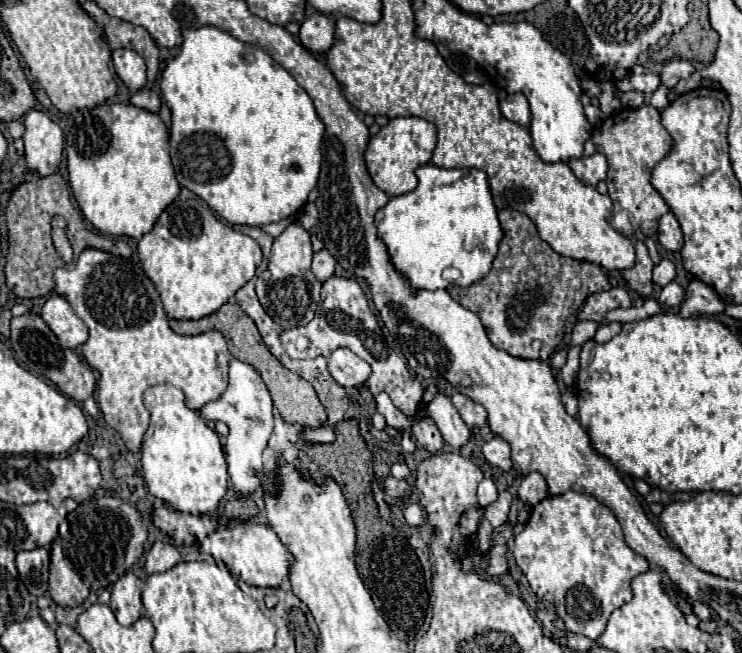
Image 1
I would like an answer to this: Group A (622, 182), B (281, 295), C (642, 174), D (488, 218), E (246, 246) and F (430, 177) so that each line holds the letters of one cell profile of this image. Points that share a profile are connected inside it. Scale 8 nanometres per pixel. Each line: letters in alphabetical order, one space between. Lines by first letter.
A C
B
D F
E

